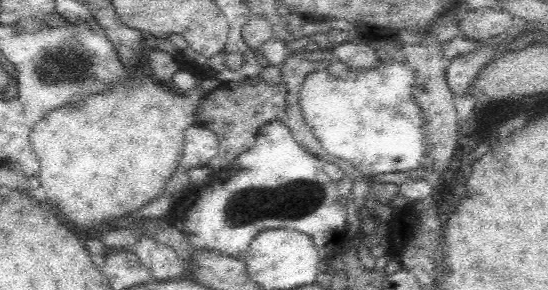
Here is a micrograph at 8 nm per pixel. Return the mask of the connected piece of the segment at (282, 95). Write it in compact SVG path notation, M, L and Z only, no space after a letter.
M260 76L251 77L235 85L217 87L209 95L201 98L196 108L196 124L213 131L218 136L218 153L207 164L209 168L231 168L235 158L253 148L261 128L272 121L282 121L286 111L287 87L280 82L269 85Z

